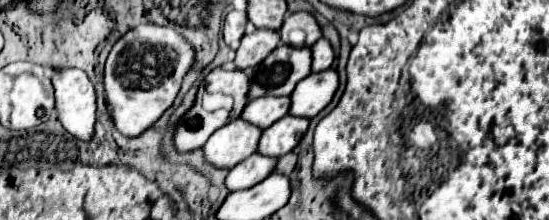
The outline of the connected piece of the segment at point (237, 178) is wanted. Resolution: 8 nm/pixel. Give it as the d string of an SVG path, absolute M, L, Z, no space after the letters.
M252 154L250 158L230 168L226 176L226 188L230 192L236 192L236 190L246 190L250 186L256 186L266 176L270 176L274 164L276 164L276 158L264 158L262 154Z

